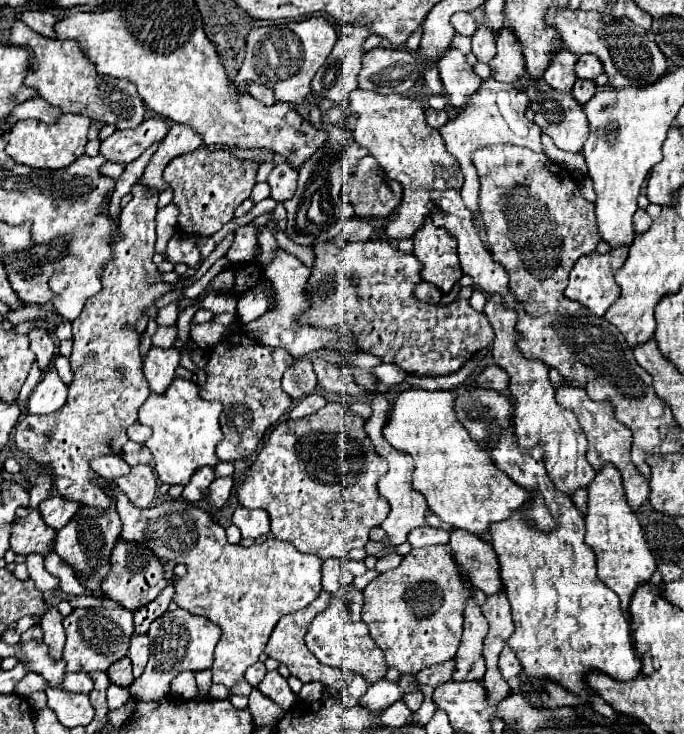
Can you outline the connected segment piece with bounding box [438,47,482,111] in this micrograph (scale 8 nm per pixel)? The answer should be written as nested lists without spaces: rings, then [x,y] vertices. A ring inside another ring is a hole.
[[[450,47],[438,61],[438,71],[444,83],[444,91],[450,99],[450,105],[456,111],[466,107],[470,95],[474,95],[482,85],[482,79],[474,73],[472,65],[468,65],[464,53],[460,53],[454,47]]]

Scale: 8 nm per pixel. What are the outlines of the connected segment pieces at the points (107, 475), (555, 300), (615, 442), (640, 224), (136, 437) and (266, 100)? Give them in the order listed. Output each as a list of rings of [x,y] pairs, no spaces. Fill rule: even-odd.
[[[98,455],[96,459],[92,459],[90,467],[102,475],[104,479],[112,481],[114,477],[120,477],[120,475],[126,475],[130,471],[128,463],[120,457],[120,455]]]
[[[494,145],[484,147],[472,153],[472,163],[478,169],[480,177],[480,217],[486,225],[486,241],[498,263],[506,269],[510,277],[510,289],[522,299],[522,305],[528,315],[544,313],[562,313],[562,315],[580,315],[586,309],[580,303],[564,297],[568,285],[568,273],[574,267],[576,259],[582,255],[594,253],[600,233],[596,227],[594,203],[586,201],[580,195],[578,183],[570,171],[562,171],[546,155],[534,153],[528,148],[515,145]]]
[[[564,383],[560,389],[556,389],[556,399],[562,407],[572,409],[578,417],[578,423],[590,443],[588,447],[588,461],[592,463],[592,467],[596,471],[600,471],[606,463],[612,463],[620,473],[622,473],[622,481],[624,481],[624,489],[626,489],[626,497],[628,503],[632,507],[632,511],[636,513],[648,499],[650,495],[650,485],[648,479],[644,475],[640,475],[640,471],[636,469],[636,465],[630,459],[630,447],[632,447],[632,431],[628,431],[626,425],[622,425],[620,421],[616,421],[614,417],[614,409],[610,403],[604,401],[592,401],[584,389],[580,387],[572,387],[568,383]]]
[[[638,209],[636,215],[634,215],[634,227],[636,227],[636,233],[644,233],[650,225],[652,225],[652,219],[650,219],[650,215],[646,213],[646,209]]]
[[[134,423],[134,425],[128,427],[128,437],[130,437],[132,441],[140,443],[140,445],[146,443],[150,435],[152,435],[152,429],[150,429],[150,427],[144,427],[144,425],[140,425],[140,423]]]
[[[250,83],[250,85],[246,87],[246,91],[248,91],[248,93],[250,93],[254,99],[262,101],[264,105],[274,105],[274,103],[276,103],[272,89],[268,89],[268,87],[264,87],[264,85],[258,85],[258,83]]]

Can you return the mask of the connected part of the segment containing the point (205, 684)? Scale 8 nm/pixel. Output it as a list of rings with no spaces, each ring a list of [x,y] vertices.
[[[200,671],[194,673],[196,683],[198,683],[198,697],[196,699],[210,699],[210,685],[212,685],[212,673],[210,671]]]

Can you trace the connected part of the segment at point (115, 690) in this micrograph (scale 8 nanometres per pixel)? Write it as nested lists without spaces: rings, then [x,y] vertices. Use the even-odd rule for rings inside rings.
[[[110,684],[107,689],[107,703],[109,710],[119,709],[131,697],[128,687],[118,687]]]

